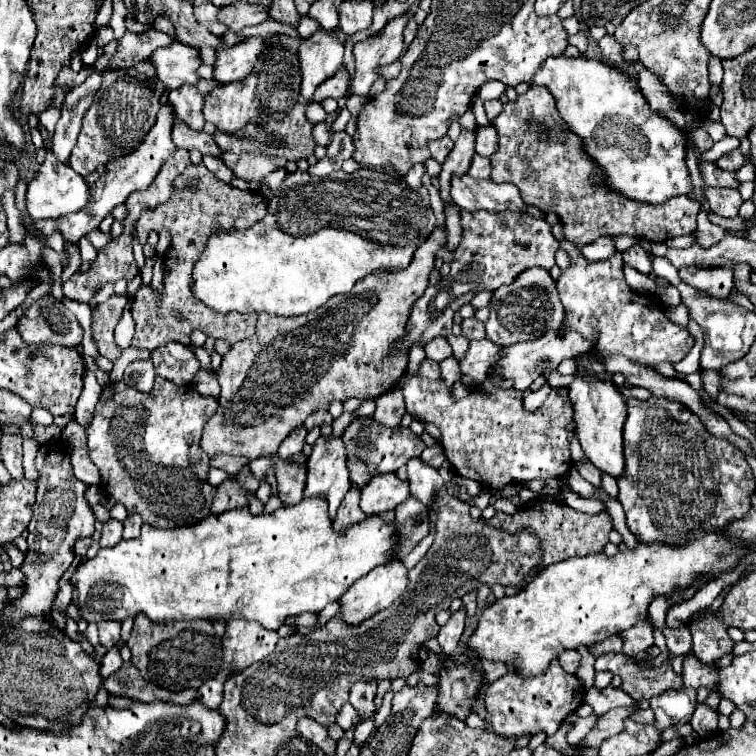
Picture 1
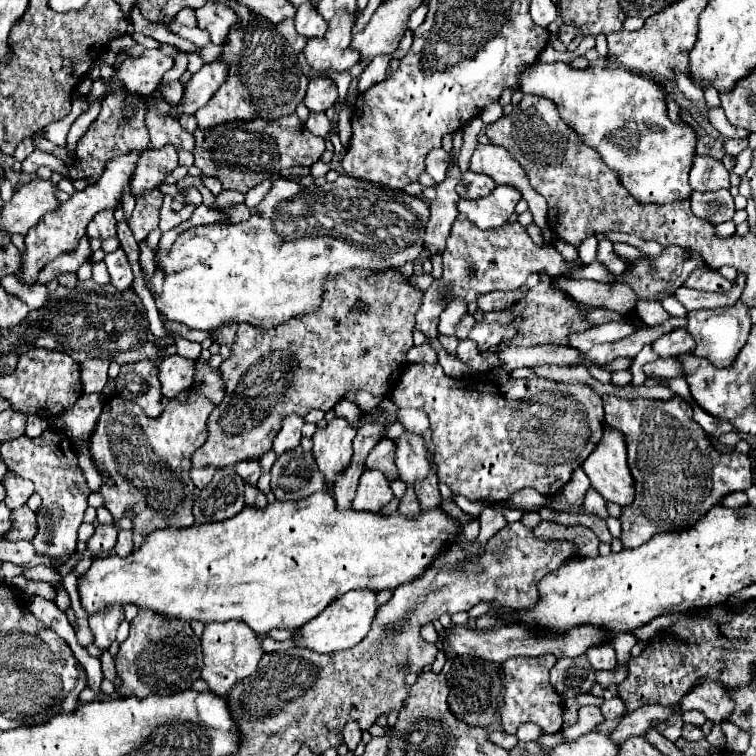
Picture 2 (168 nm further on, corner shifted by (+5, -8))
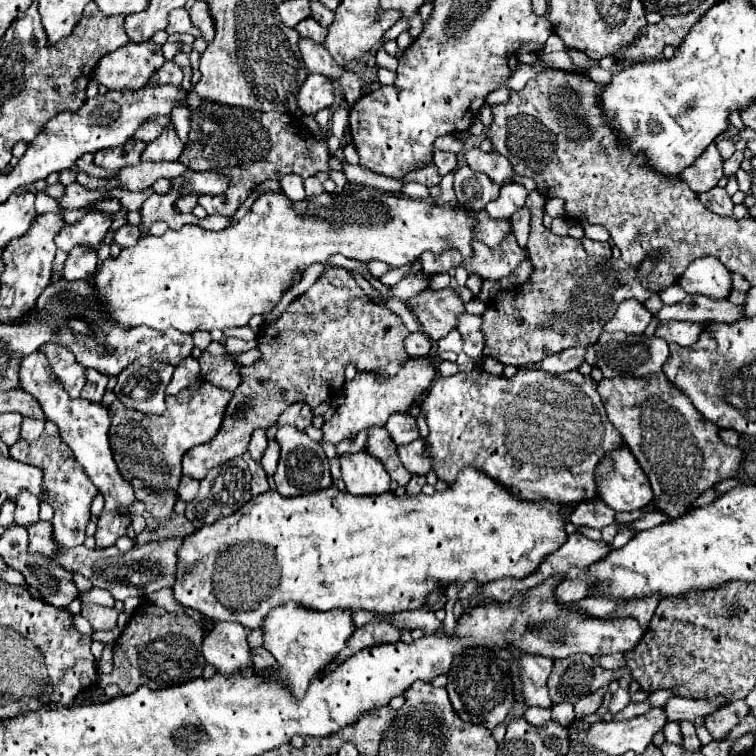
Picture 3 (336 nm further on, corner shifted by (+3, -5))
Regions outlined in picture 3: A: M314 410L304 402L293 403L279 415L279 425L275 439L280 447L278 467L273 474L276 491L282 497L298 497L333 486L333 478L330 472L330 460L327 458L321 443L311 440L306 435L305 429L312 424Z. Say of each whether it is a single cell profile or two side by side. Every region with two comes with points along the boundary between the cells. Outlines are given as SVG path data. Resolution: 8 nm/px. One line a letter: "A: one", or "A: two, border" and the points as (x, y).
A: two, border (279, 427), (289, 425), (304, 431)

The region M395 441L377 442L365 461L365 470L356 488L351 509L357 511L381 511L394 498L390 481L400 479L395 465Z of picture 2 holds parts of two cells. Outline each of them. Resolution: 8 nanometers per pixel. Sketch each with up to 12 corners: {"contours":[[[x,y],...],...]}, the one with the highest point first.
{"contours":[[[395,441],[377,442],[366,468],[381,470],[389,481],[400,479]],[[366,468],[351,509],[381,511],[394,498],[381,470]]]}

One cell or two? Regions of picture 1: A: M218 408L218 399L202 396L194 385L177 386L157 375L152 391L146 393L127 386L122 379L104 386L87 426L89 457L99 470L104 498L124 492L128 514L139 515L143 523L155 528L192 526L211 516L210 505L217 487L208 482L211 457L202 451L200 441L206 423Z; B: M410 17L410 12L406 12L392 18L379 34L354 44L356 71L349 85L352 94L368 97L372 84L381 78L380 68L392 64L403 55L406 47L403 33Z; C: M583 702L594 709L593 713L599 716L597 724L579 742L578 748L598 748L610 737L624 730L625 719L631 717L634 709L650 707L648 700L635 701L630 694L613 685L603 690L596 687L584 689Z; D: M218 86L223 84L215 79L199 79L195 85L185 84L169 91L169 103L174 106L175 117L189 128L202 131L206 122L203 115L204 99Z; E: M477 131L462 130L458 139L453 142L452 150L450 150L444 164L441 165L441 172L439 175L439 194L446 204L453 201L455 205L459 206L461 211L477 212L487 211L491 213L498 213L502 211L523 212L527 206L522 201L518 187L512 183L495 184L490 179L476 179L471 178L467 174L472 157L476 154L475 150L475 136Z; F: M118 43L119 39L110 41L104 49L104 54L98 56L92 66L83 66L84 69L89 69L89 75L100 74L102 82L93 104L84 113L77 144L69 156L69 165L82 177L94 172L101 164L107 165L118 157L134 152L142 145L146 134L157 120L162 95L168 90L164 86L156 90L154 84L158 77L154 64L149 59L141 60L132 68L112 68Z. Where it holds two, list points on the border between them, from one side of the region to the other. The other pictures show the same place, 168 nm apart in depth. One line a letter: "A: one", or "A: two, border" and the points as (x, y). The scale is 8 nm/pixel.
A: one
B: one
C: two, border (635, 707), (615, 707), (599, 717)
D: one
E: two, border (466, 173), (461, 176), (454, 175), (450, 179), (449, 196), (451, 200)
F: one

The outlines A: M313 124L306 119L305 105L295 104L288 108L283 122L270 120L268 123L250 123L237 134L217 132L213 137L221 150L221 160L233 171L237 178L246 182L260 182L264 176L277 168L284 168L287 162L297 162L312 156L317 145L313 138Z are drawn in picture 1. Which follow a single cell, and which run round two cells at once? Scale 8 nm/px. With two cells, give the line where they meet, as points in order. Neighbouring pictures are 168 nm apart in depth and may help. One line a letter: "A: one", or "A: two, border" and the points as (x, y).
A: one

